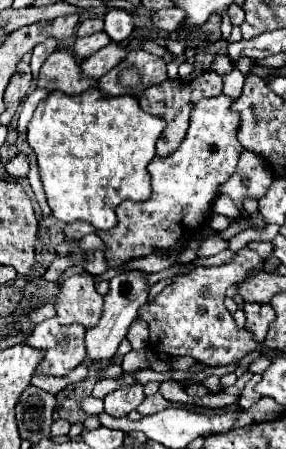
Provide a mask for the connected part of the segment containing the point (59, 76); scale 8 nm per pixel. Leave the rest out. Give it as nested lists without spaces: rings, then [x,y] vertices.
[[[55,51],[41,67],[37,87],[49,89],[49,91],[61,91],[67,95],[79,95],[87,91],[89,87],[95,87],[97,81],[83,77],[79,73],[79,63],[73,53],[67,51]]]

